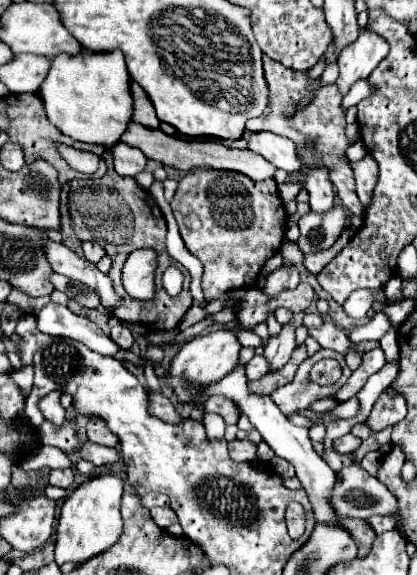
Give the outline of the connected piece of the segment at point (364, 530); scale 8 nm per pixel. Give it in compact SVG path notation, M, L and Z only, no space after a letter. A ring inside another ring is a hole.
M342 518L340 524L352 534L352 538L358 544L358 556L366 558L366 554L370 554L372 550L372 542L374 542L374 530L372 526L368 526L366 520L354 520L354 518Z

